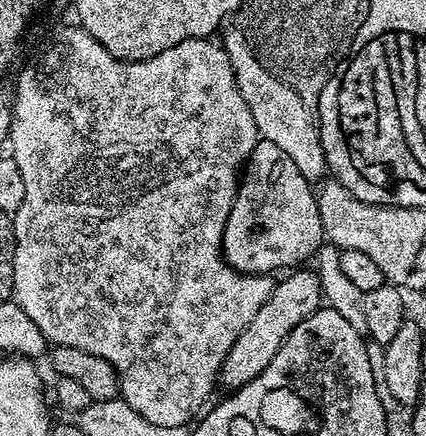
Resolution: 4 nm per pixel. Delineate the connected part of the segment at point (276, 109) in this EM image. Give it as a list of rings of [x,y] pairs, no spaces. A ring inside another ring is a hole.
[[[234,28],[224,41],[224,49],[228,60],[232,64],[232,72],[248,108],[256,120],[256,128],[263,143],[278,146],[283,152],[292,156],[292,164],[300,168],[300,176],[311,184],[318,184],[327,177],[328,167],[322,135],[316,125],[314,115],[306,107],[304,100],[288,84],[281,82],[274,71],[264,68],[260,60],[252,52],[247,35]]]

